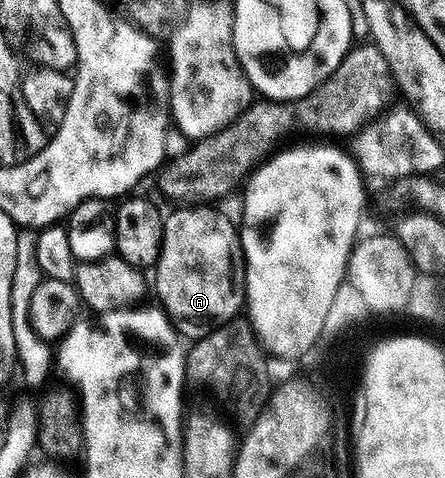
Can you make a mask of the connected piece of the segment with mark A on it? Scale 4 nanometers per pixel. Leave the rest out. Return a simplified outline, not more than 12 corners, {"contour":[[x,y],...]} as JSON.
{"contour":[[212,206],[164,216],[156,296],[195,342],[241,315],[244,251]]}

